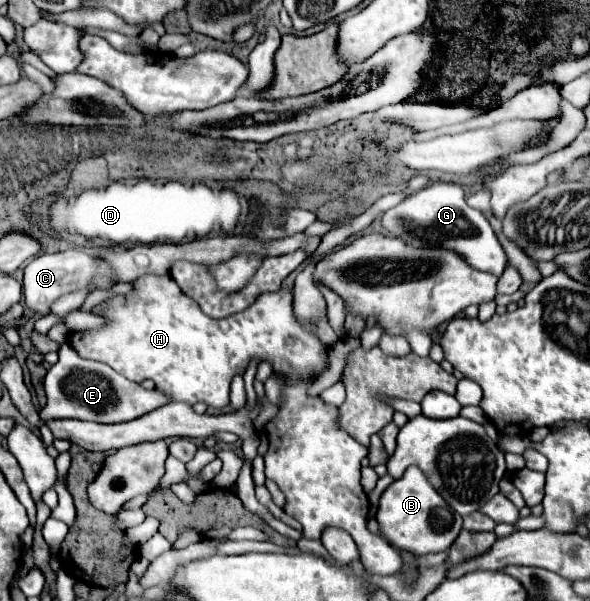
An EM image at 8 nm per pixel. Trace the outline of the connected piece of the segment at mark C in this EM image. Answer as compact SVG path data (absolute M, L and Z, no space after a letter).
M67 249L67 251L61 251L61 253L39 255L25 267L23 295L25 295L25 303L31 311L35 311L39 315L47 315L49 305L65 293L73 293L73 291L79 291L79 289L109 291L113 285L115 285L115 275L103 259L93 257L93 255L89 255L81 249Z

